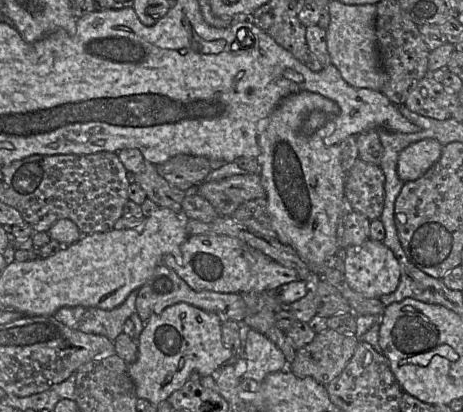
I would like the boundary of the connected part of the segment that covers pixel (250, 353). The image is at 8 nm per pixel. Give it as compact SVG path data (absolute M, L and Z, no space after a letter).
M245 327L244 380L261 382L269 373L289 370L284 353L261 332Z

